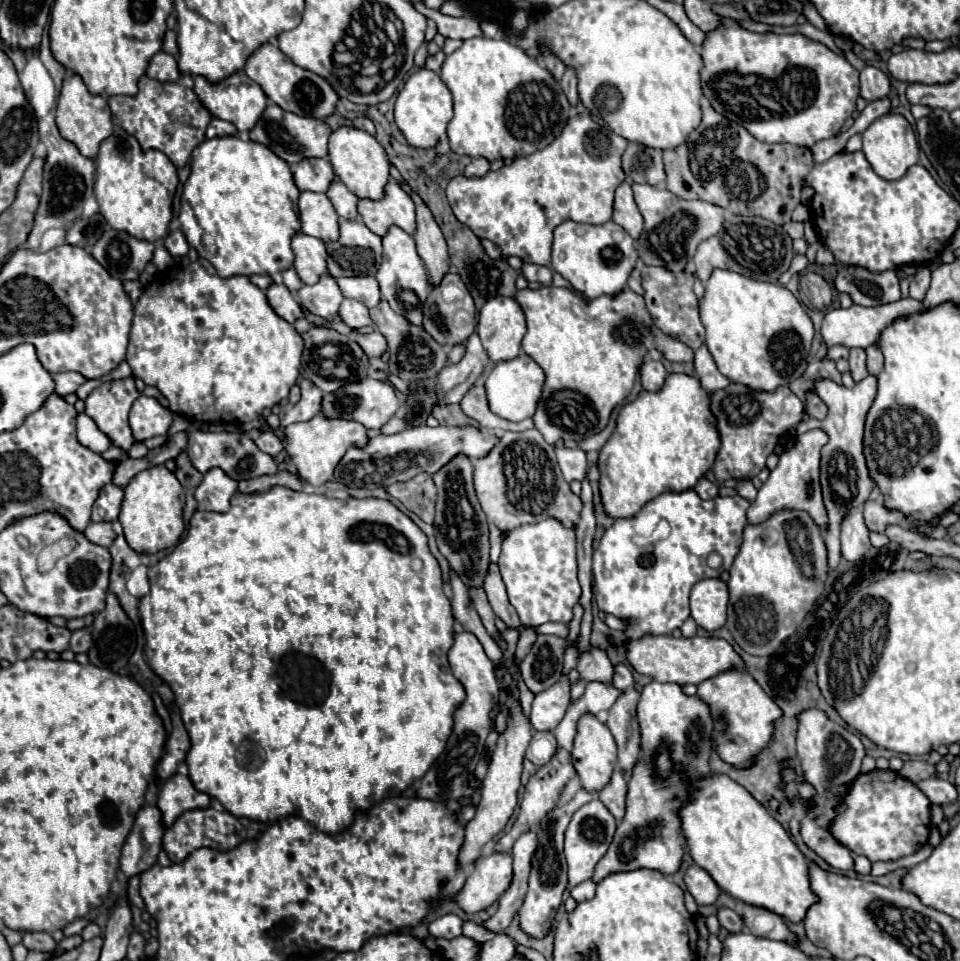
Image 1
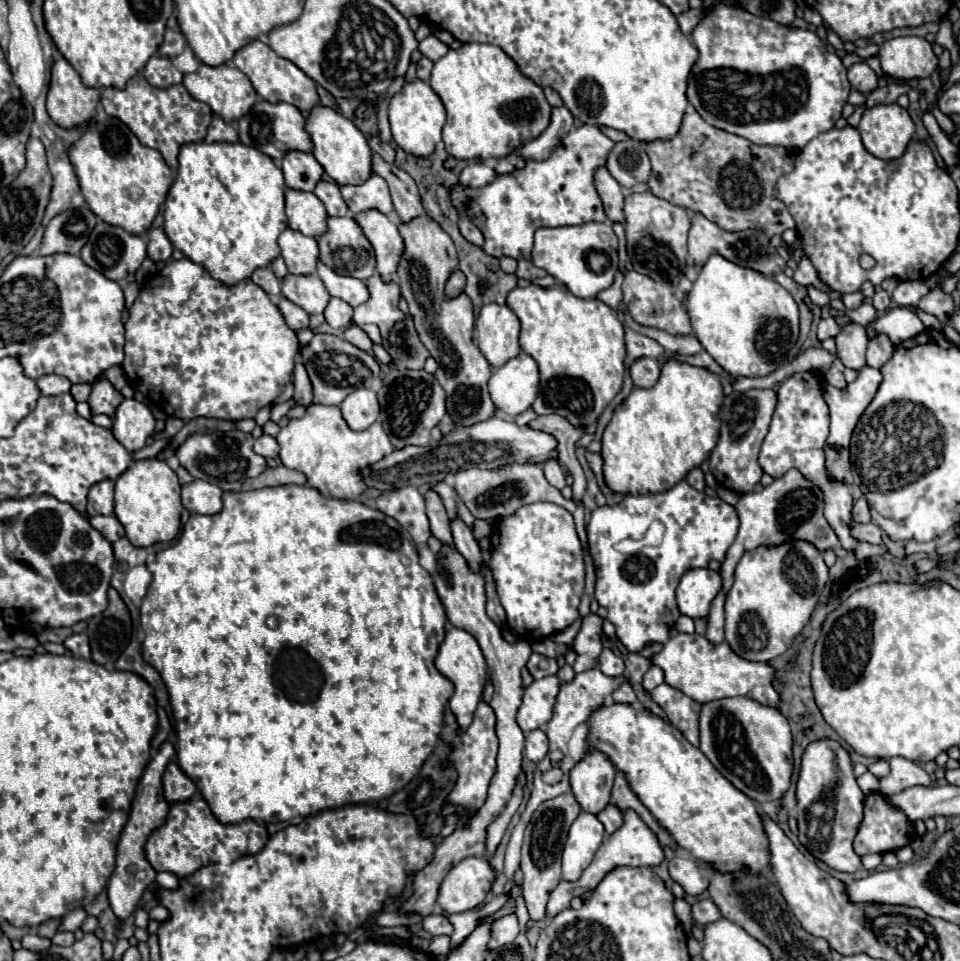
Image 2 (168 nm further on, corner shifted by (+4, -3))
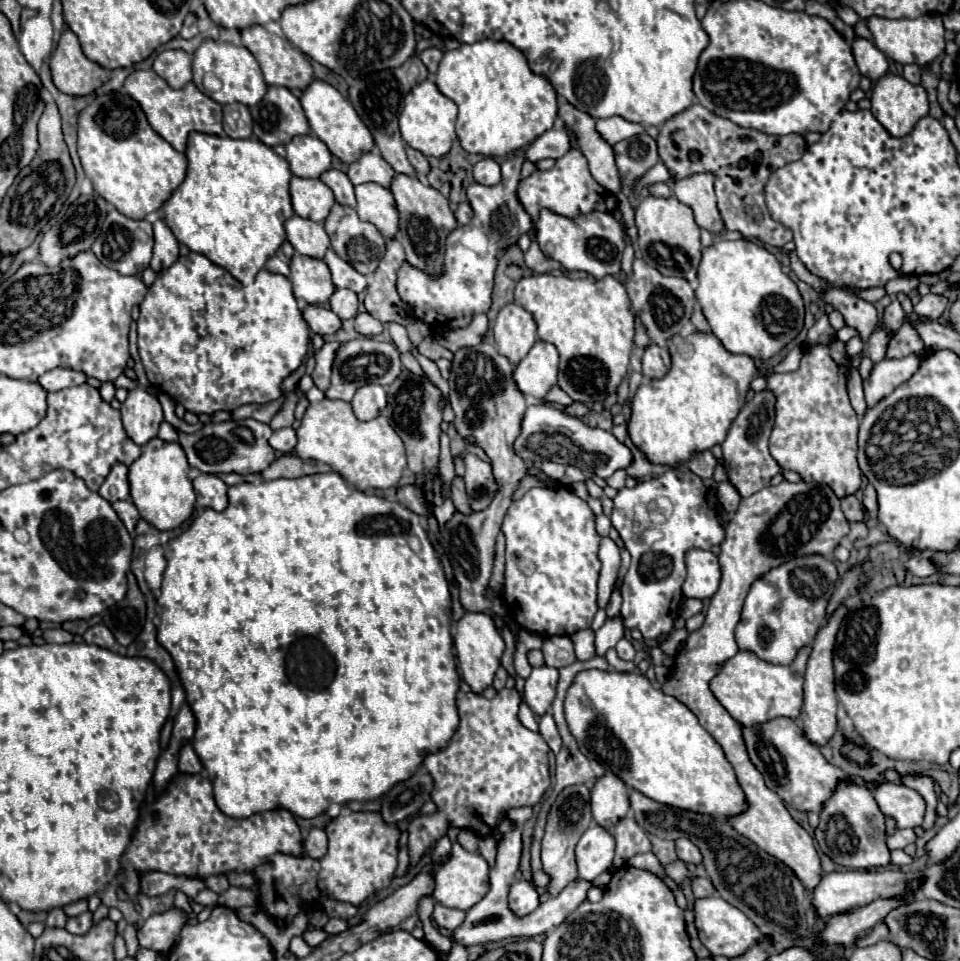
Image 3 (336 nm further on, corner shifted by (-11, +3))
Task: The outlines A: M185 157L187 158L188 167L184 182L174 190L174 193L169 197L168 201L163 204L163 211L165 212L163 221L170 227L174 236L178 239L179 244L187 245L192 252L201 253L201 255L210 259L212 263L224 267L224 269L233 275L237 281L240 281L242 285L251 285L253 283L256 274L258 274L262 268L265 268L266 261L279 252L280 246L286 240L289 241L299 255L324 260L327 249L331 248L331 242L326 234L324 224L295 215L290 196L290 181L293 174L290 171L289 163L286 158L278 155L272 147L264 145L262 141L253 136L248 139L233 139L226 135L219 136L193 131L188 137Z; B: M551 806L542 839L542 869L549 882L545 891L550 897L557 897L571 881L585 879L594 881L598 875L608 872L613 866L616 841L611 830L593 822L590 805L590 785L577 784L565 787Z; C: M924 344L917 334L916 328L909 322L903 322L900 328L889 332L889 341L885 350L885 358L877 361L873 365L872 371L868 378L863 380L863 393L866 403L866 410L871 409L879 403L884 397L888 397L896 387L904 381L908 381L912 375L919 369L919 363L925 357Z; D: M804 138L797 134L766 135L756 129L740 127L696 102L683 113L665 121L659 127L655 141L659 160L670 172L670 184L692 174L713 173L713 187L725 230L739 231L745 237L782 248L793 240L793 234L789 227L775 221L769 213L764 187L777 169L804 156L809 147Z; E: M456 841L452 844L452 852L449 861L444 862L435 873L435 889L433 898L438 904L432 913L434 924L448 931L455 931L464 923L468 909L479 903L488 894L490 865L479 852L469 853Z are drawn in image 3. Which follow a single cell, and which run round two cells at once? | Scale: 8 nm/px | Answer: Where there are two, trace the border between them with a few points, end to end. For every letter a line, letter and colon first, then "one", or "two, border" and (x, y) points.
A: two, border (294, 215), (283, 224), (287, 239)
B: two, border (593, 823), (585, 830), (575, 844), (574, 858), (579, 877)
C: two, border (924, 354), (912, 353), (901, 358), (885, 358)
D: one
E: two, border (438, 904), (452, 907), (465, 911)

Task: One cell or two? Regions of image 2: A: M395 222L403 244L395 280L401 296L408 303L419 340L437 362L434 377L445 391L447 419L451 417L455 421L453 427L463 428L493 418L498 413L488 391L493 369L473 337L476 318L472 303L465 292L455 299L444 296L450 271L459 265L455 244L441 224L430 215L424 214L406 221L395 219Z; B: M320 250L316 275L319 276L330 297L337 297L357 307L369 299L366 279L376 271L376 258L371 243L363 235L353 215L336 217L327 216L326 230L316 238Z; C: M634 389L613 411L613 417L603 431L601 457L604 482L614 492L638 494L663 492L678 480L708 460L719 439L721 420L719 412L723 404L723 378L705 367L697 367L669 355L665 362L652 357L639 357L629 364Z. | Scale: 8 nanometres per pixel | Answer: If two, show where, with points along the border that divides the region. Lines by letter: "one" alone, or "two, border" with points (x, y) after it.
A: one
B: two, border (320, 259), (340, 274), (365, 280)
C: two, border (662, 362), (658, 378), (651, 386), (634, 387)

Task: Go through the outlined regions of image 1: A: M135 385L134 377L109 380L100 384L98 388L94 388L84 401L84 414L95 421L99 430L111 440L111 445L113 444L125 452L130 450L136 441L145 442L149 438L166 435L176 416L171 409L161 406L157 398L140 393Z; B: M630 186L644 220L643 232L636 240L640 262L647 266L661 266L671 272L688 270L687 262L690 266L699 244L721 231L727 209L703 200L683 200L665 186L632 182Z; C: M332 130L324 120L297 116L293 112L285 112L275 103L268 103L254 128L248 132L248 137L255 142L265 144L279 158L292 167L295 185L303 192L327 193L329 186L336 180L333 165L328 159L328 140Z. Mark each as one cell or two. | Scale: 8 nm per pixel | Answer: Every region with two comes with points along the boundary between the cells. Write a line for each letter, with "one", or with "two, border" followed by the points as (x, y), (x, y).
A: two, border (140, 393), (132, 402), (127, 415), (128, 426), (135, 441)
B: one
C: two, border (327, 157), (305, 158), (292, 167)

